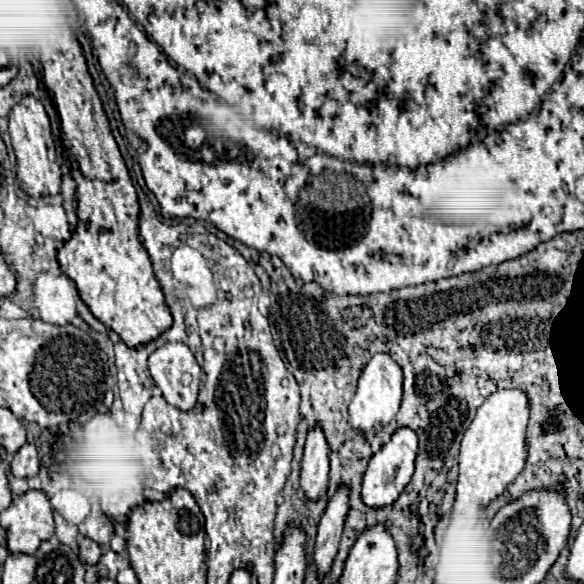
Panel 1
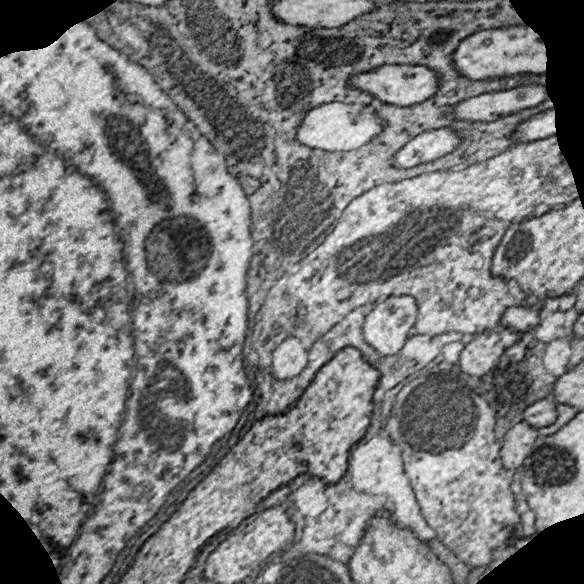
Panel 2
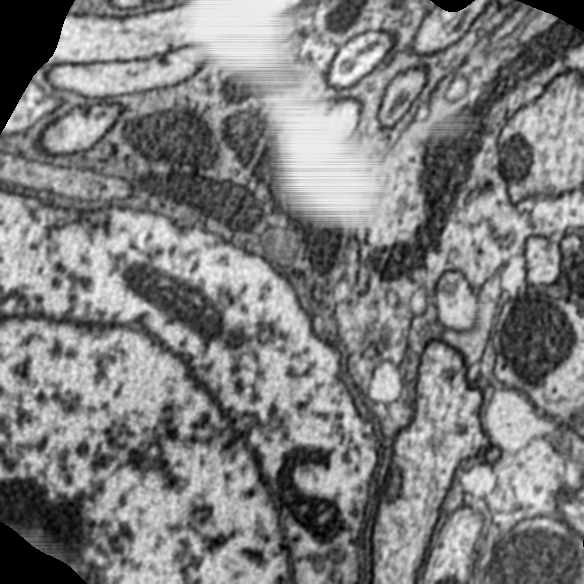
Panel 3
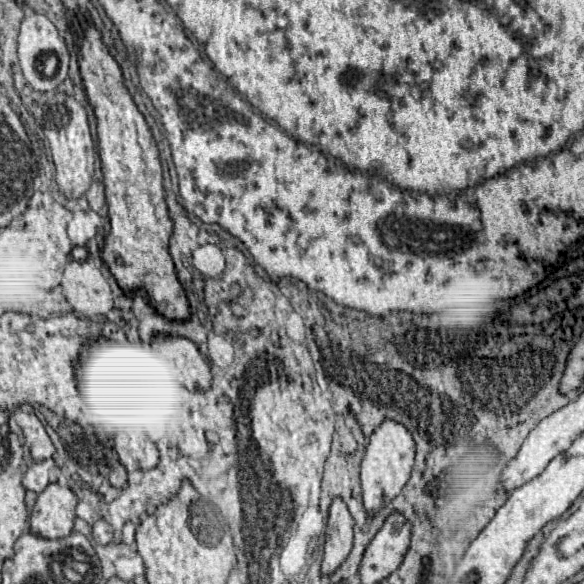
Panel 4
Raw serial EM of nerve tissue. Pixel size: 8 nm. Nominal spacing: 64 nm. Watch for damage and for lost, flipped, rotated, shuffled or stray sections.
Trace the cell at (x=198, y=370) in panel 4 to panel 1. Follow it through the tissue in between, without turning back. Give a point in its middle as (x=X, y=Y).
(x=178, y=374)

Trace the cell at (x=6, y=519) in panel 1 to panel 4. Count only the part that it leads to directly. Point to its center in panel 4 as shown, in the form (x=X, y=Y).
(x=53, y=519)

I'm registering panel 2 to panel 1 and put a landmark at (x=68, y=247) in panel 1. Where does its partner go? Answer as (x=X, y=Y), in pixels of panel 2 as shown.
(x=326, y=470)

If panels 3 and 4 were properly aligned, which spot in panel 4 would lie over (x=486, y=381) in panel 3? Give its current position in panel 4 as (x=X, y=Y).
(x=124, y=316)

